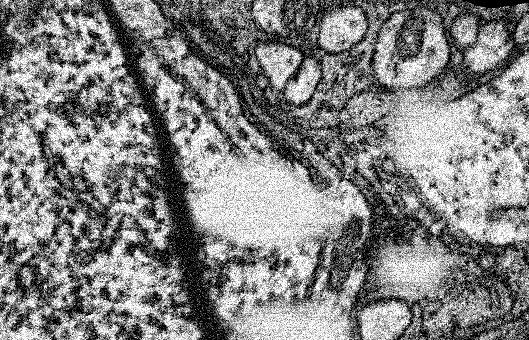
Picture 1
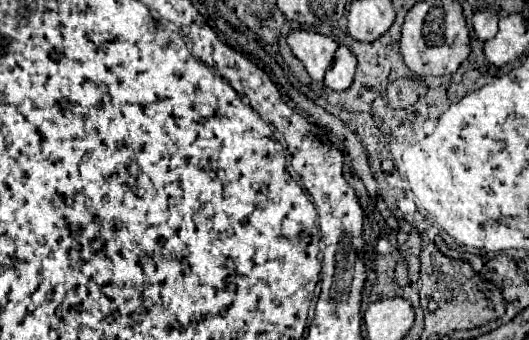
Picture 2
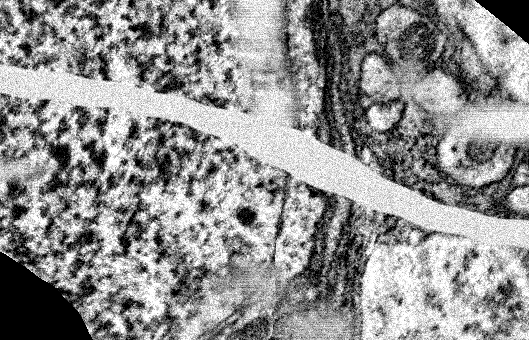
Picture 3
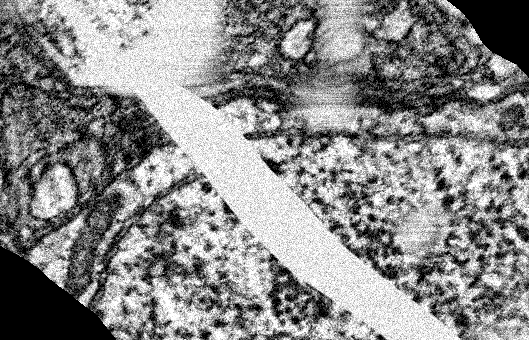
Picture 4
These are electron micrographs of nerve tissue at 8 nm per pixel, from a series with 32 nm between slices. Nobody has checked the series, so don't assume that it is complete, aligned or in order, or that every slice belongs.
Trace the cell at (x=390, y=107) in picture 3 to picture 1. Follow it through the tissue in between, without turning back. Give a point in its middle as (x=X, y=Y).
(x=301, y=88)

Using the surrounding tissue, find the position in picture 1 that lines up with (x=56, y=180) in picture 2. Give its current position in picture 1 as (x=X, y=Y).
(x=58, y=182)

